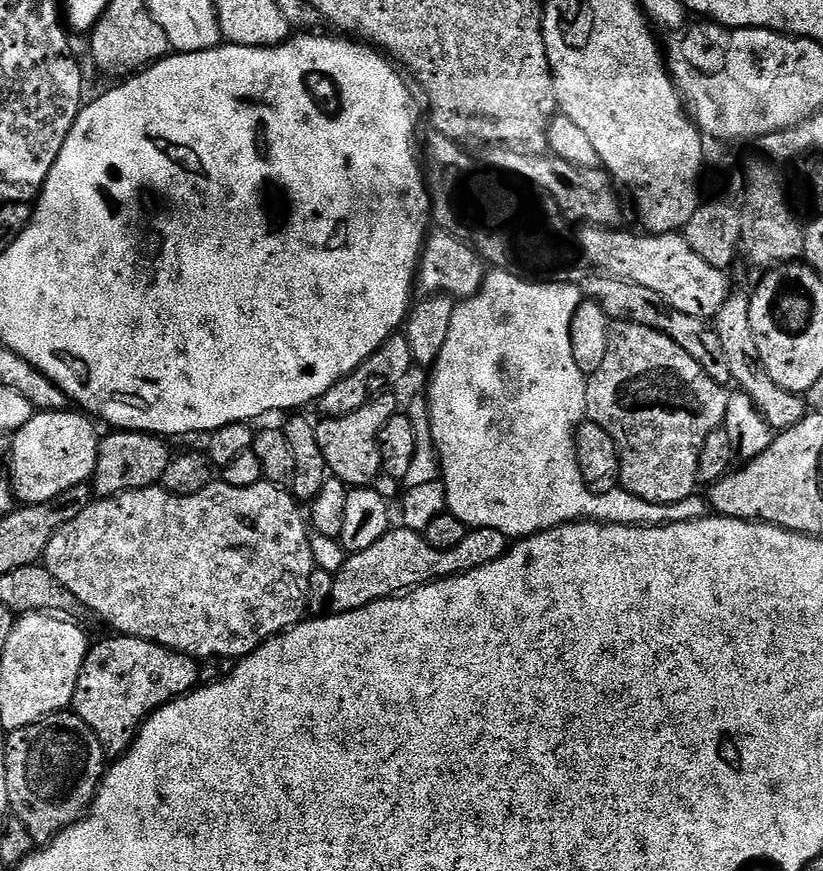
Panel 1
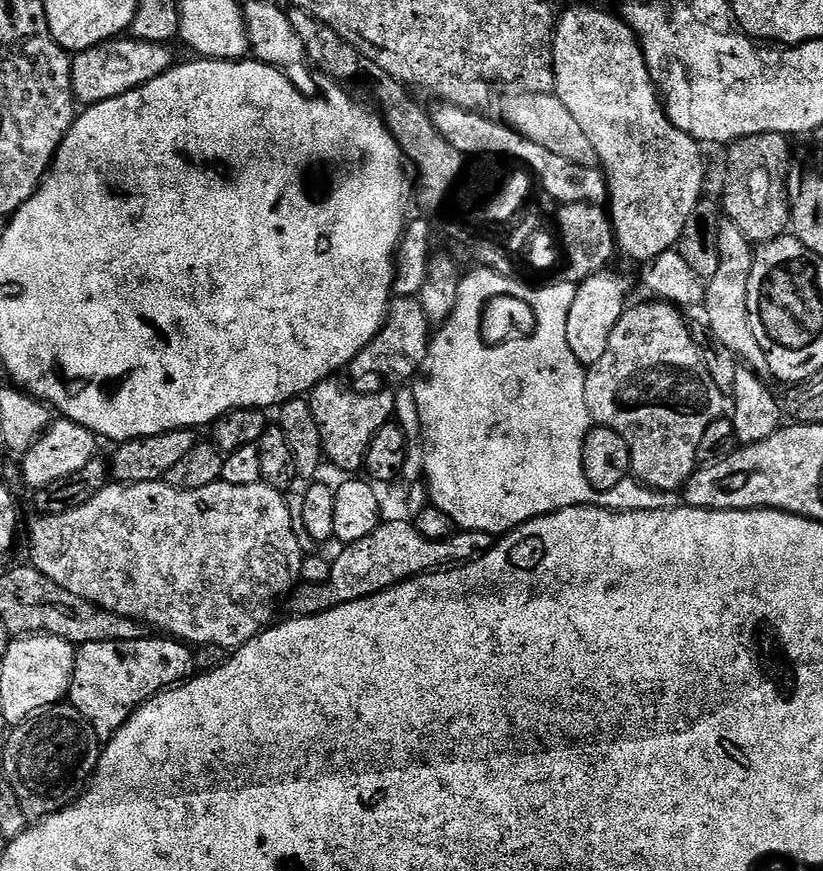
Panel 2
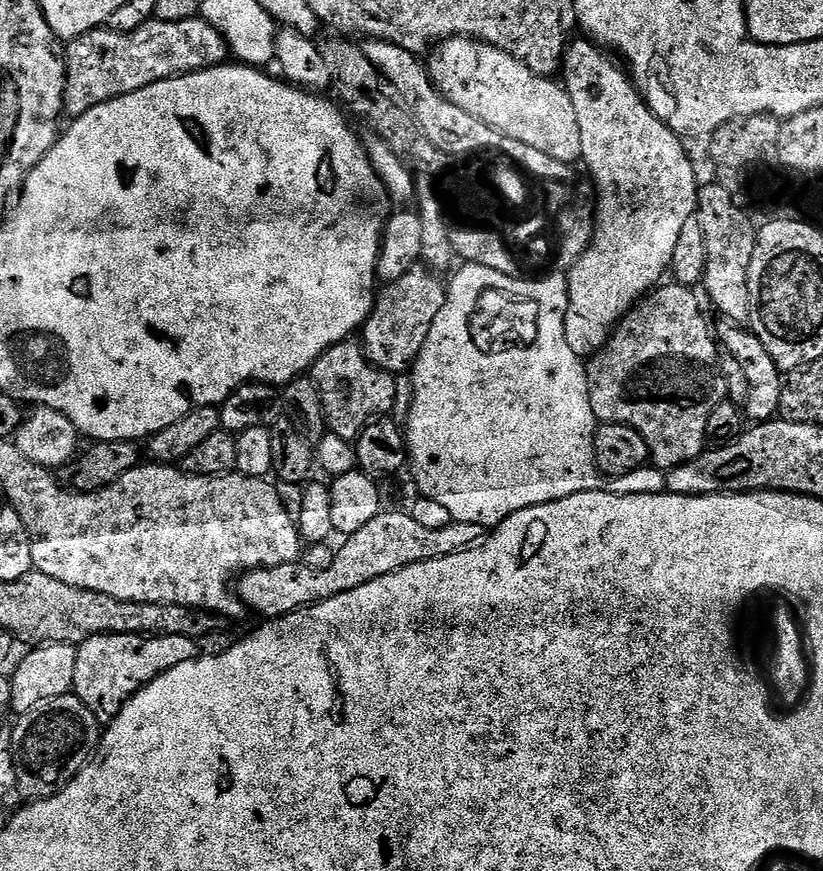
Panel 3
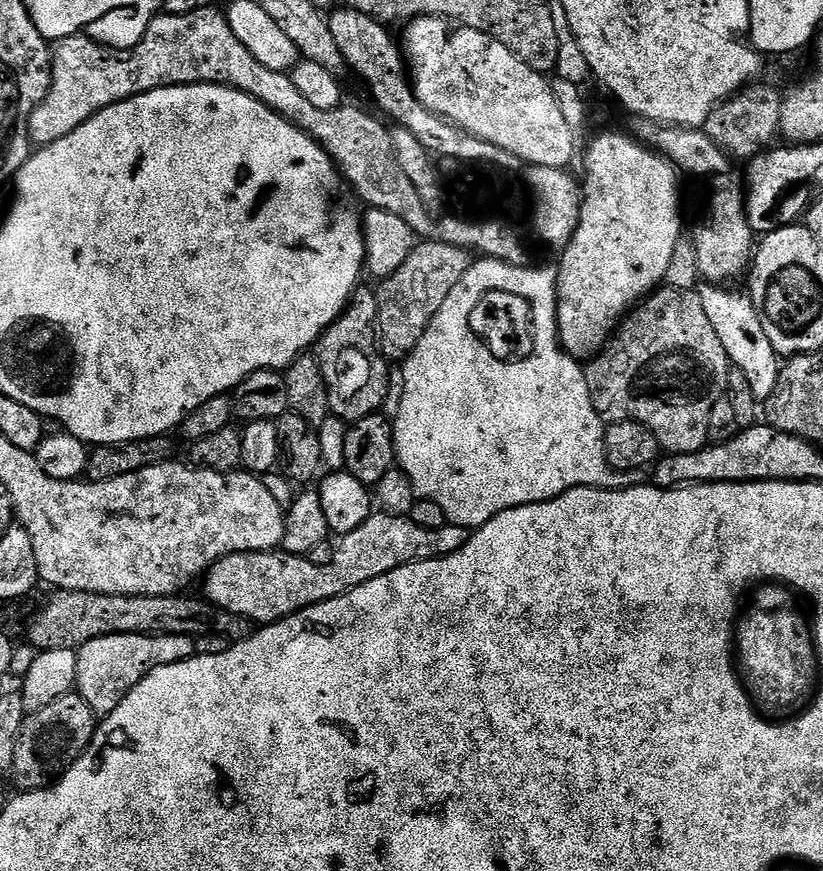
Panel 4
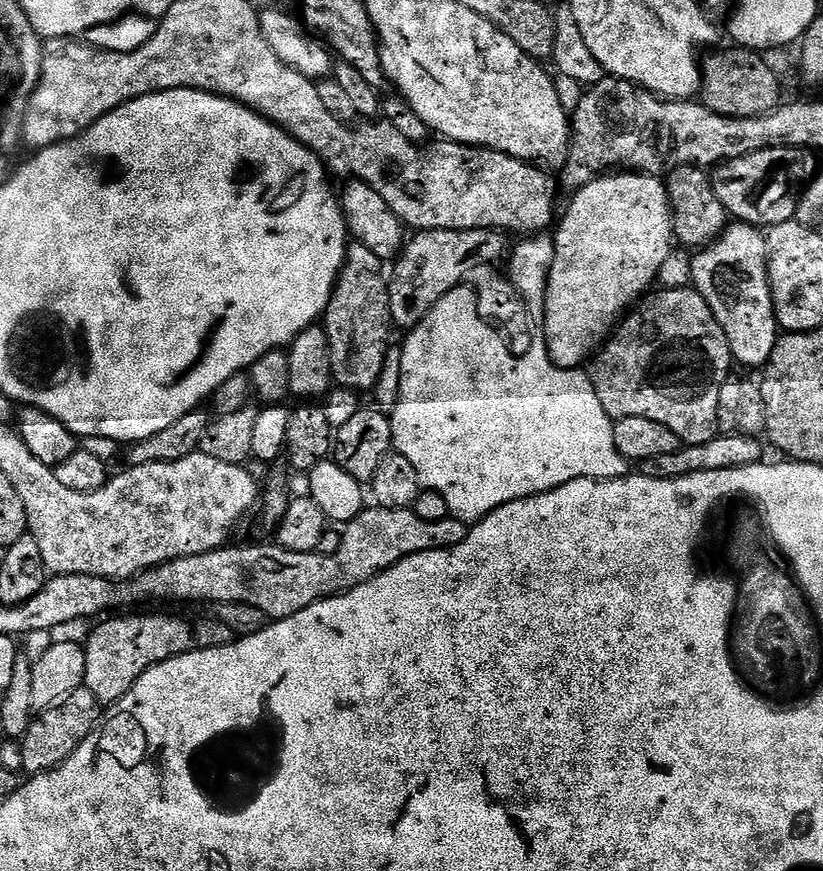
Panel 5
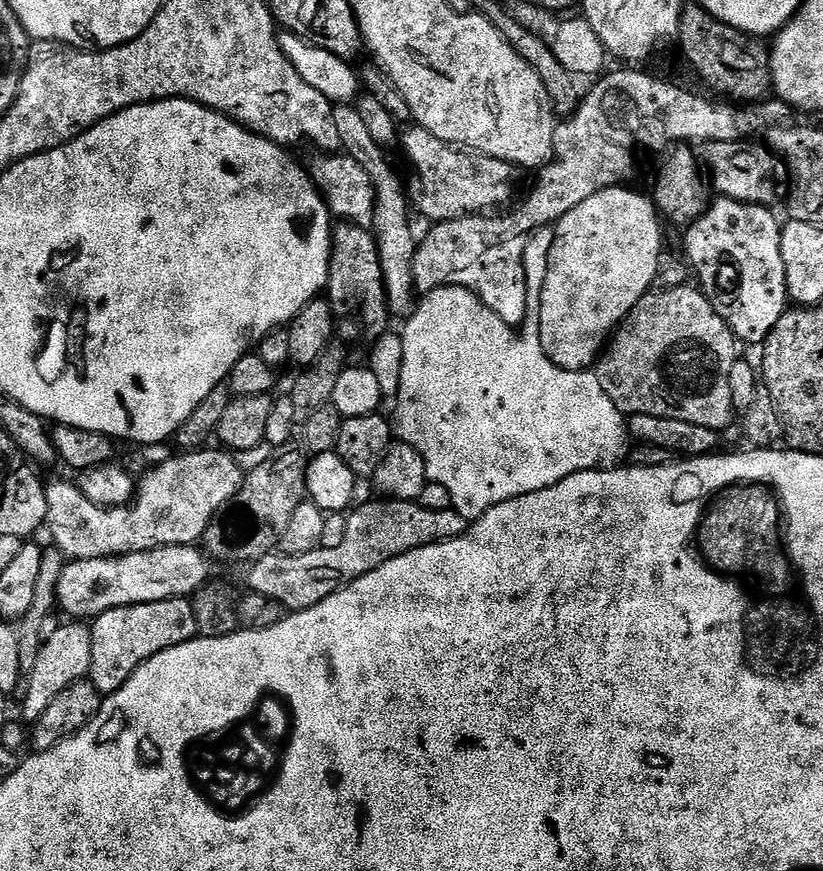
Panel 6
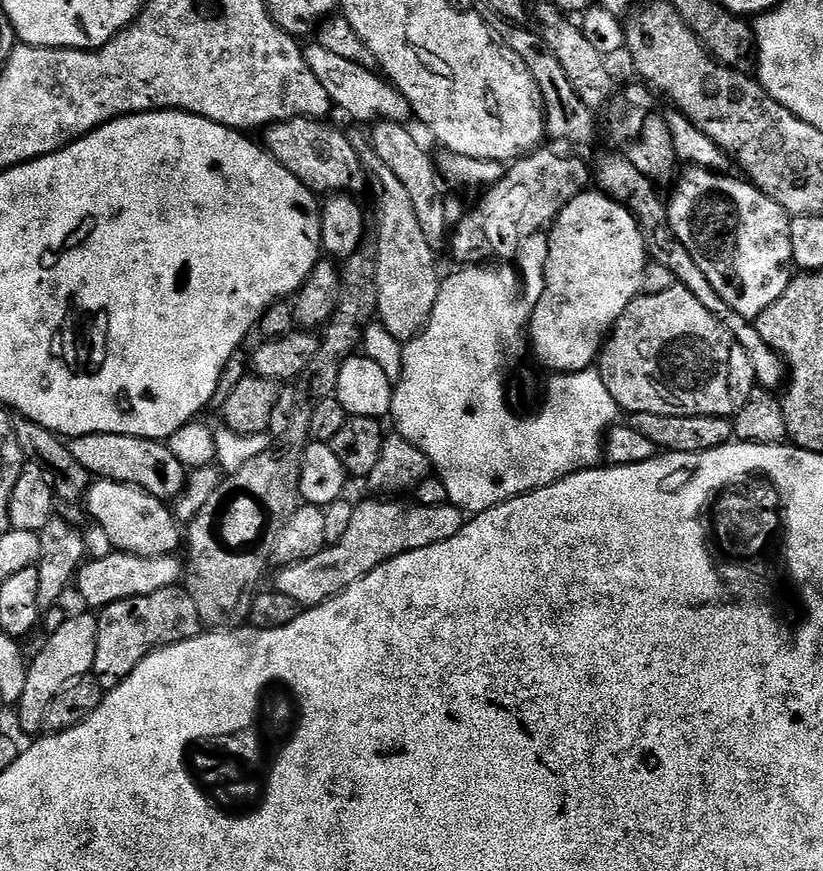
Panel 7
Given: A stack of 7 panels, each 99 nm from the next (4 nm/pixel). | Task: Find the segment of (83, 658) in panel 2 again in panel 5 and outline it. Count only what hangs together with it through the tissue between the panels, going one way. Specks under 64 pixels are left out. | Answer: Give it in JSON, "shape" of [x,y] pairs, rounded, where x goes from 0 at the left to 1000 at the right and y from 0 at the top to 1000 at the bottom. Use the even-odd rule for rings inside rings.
{"shape":[[[145,707],[122,714],[128,716],[119,718],[107,739],[101,741],[104,751],[102,789],[126,811],[135,811],[147,804],[165,786],[168,778],[177,774],[177,769],[235,747],[237,739],[233,738],[238,735],[232,719],[214,707]]]}

